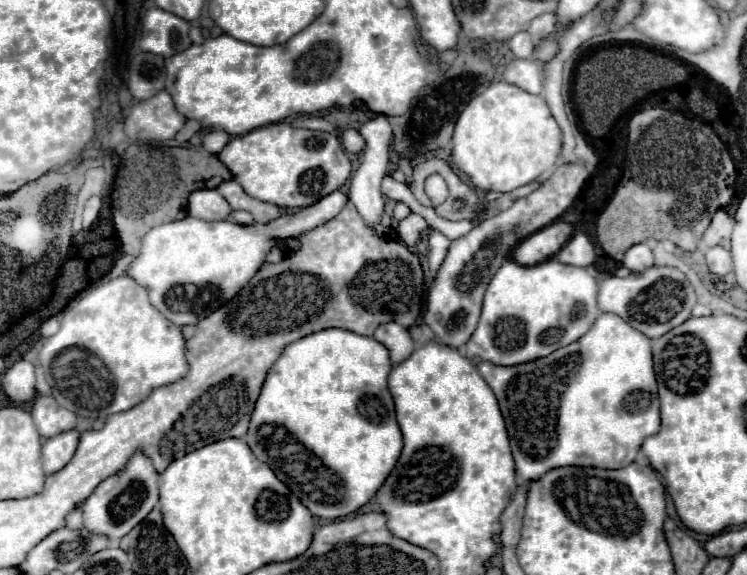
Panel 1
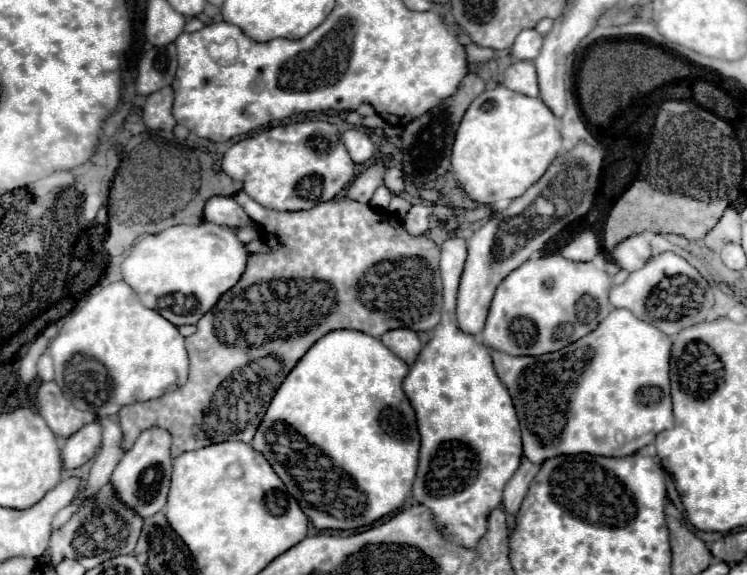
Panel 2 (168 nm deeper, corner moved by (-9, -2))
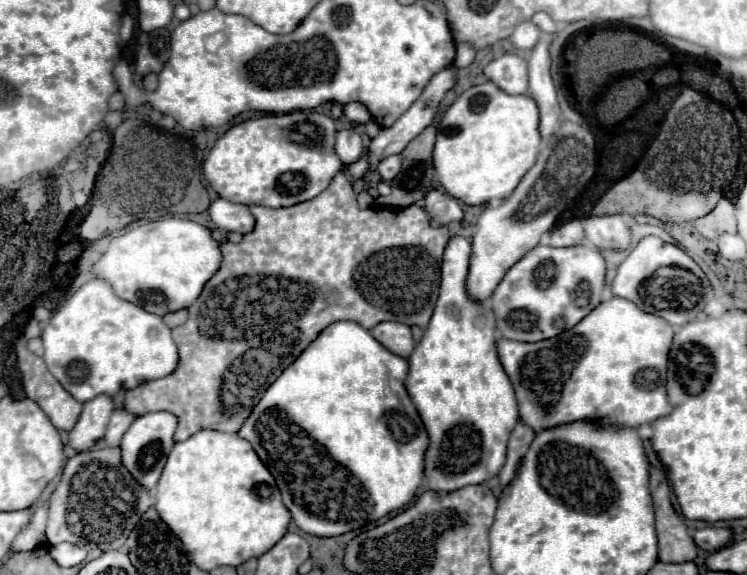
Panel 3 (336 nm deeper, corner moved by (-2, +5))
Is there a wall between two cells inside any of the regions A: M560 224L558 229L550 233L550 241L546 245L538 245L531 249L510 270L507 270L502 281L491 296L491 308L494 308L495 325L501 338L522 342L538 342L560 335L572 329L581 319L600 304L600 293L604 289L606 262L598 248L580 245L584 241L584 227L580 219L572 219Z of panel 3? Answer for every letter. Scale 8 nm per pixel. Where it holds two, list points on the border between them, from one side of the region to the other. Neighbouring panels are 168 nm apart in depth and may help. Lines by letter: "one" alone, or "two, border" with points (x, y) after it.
A: two, border (579, 245), (565, 246), (552, 247)

